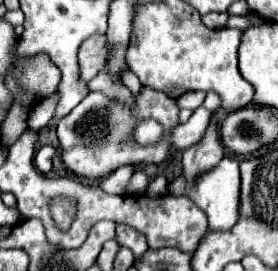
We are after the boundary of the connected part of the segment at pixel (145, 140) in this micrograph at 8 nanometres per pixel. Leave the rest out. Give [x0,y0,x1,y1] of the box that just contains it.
[134,120,164,146]

